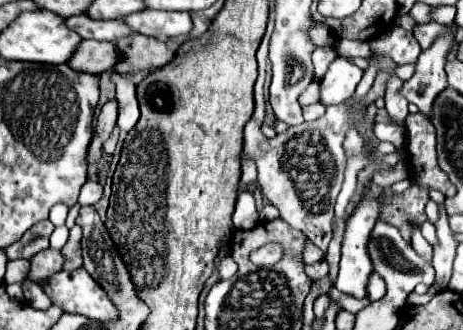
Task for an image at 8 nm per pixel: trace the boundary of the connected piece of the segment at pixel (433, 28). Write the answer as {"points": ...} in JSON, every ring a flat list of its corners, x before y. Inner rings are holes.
{"points":[[437,22,415,24,413,32,415,32,415,38,419,40,421,48,431,48,431,44,437,40,437,34,439,34,439,36,445,36,445,34,447,34,447,26,441,26,441,24,437,24]]}

